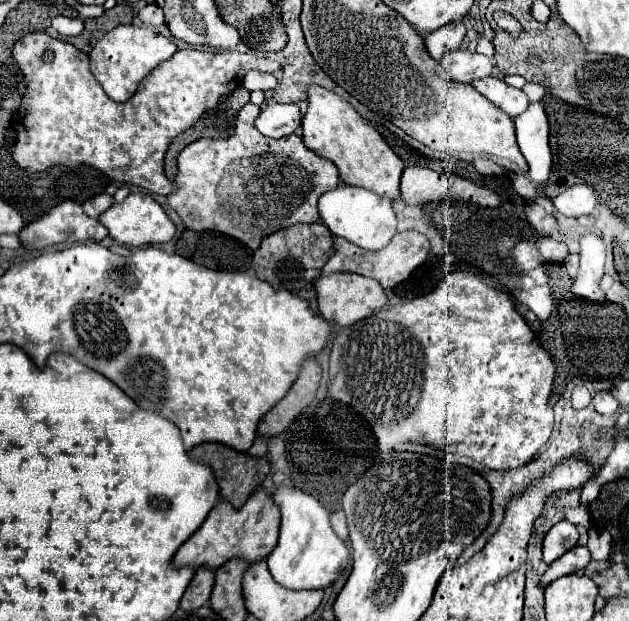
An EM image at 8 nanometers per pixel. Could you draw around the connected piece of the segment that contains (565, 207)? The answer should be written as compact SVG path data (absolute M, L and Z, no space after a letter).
M574 184L572 188L568 188L566 192L562 192L560 196L552 198L552 204L556 206L558 212L562 212L564 216L572 216L578 218L582 214L590 214L596 206L596 196L592 186L588 184Z

